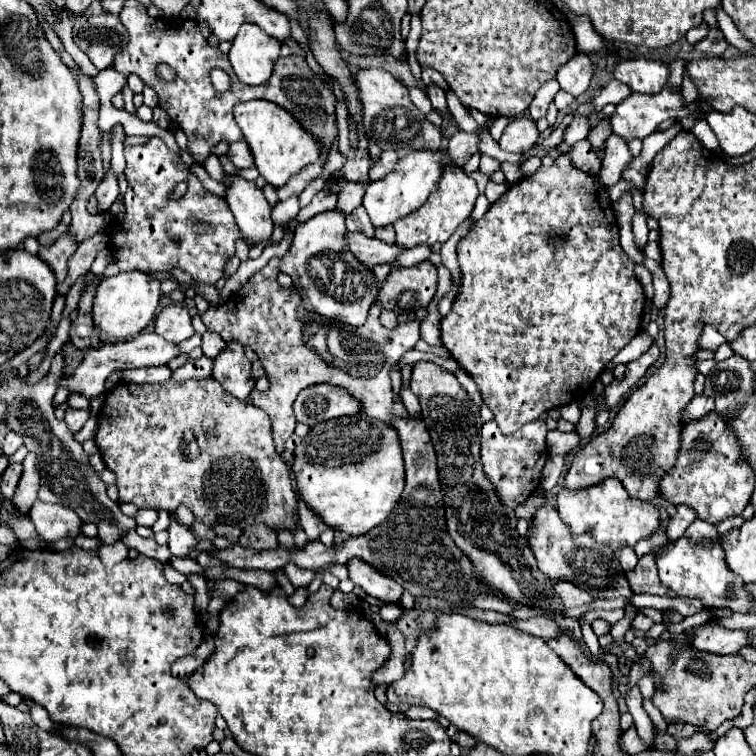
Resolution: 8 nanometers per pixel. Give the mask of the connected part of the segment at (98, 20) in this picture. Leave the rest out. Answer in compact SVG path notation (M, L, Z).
M115 14L71 16L73 40L99 68L111 68L115 54L127 46L127 28Z

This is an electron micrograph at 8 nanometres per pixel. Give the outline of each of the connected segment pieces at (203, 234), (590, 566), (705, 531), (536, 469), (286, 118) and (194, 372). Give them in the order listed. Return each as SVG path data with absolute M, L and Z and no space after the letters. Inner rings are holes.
M157 136L143 146L127 146L125 160L125 178L129 182L123 198L125 222L117 224L109 238L113 262L107 266L105 276L135 270L161 272L179 266L187 270L193 280L215 284L223 276L227 260L235 256L235 240L241 236L231 210L227 210L227 202L205 190L199 178L189 174L179 154L171 152ZM183 180L189 186L187 194L179 202L169 202L167 196L173 186ZM173 238L179 238L179 246L173 244Z
M543 504L529 522L527 542L531 546L531 552L537 560L539 570L549 576L553 582L567 580L591 594L593 598L629 598L631 590L623 576L623 570L619 566L619 560L615 558L611 546L597 544L589 534L573 534L569 526L559 518L557 508L551 504Z
M697 518L695 522L691 522L685 534L677 542L669 544L667 550L661 552L661 556L657 556L657 566L663 584L667 584L679 596L701 600L705 608L727 606L733 612L749 614L749 610L755 606L753 598L749 598L745 590L745 582L727 568L715 526L705 520Z
M543 420L529 422L515 434L503 434L495 422L487 422L481 428L481 464L487 480L495 486L499 500L509 506L521 506L541 484L541 470L545 460L549 458L549 450L545 446L547 426Z
M249 100L235 106L235 122L239 124L245 142L251 148L255 168L275 188L281 188L295 172L319 160L319 144L309 136L299 122L281 106L267 100Z
M203 356L199 360L191 360L185 366L181 366L179 370L175 370L173 378L179 380L179 382L189 380L189 378L209 378L211 376L211 366L213 366L213 360Z

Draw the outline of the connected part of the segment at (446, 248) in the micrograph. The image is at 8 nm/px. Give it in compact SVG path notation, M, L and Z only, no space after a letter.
M467 220L467 222L463 222L463 226L459 226L459 230L441 246L441 262L443 262L443 266L447 266L449 268L449 272L451 272L451 276L455 278L455 284L459 286L461 284L461 272L459 272L459 264L457 264L457 254L455 254L455 248L457 248L457 242L469 232L469 228L471 228L471 224L473 224L473 220Z

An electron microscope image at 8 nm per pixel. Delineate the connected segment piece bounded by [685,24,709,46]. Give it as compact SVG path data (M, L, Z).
M701 24L701 26L697 26L697 28L691 28L685 38L687 38L689 44L695 46L699 40L703 40L703 38L707 36L707 32L709 32L709 26L707 26L707 24Z

